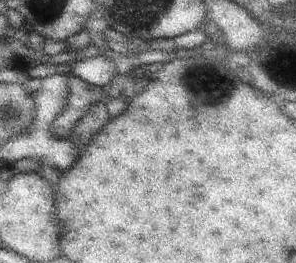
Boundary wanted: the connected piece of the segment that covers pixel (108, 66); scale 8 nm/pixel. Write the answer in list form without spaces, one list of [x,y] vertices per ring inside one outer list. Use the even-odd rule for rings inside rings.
[[[110,55],[78,60],[72,66],[71,73],[100,88],[108,86],[118,74]]]

